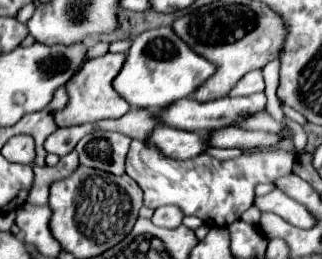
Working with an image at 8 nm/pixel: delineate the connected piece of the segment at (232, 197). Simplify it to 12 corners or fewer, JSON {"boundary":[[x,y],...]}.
{"boundary":[[132,140],[144,206],[230,226],[256,184],[292,174],[282,148],[178,162]]}

